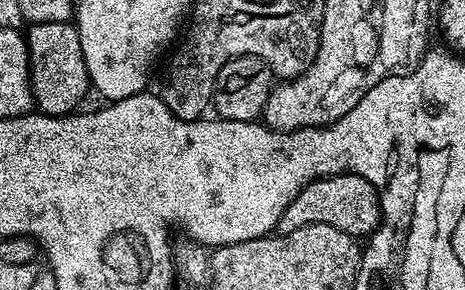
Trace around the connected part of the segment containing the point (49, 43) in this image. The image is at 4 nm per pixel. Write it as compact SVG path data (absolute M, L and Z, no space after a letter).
M34 22L27 27L29 30L26 30L26 41L28 44L28 64L30 67L30 94L31 97L36 97L36 102L38 105L39 113L42 114L54 114L57 116L63 116L66 114L73 113L77 109L76 106L84 98L84 93L89 93L90 83L88 80L88 69L84 63L84 57L82 56L82 40L78 36L75 25L72 22Z

